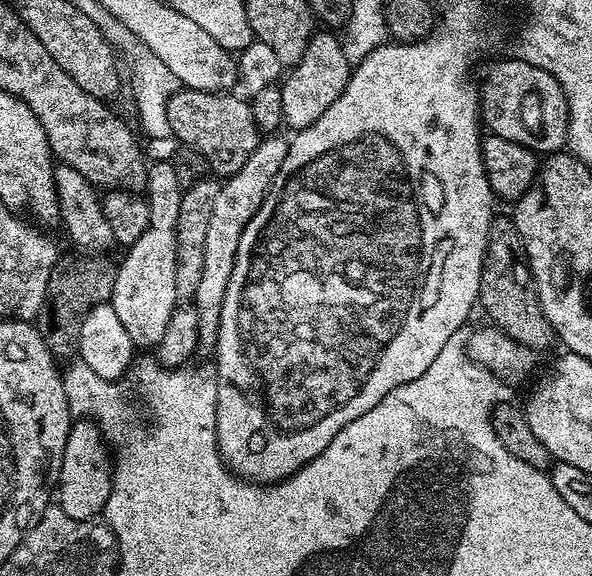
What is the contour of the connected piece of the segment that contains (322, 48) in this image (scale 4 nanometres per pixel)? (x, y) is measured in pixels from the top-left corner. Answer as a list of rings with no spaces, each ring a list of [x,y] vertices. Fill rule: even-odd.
[[[314,31],[307,42],[303,58],[299,58],[299,62],[284,73],[279,84],[279,103],[284,123],[288,126],[290,124],[293,130],[310,128],[323,114],[323,110],[327,110],[327,106],[331,106],[331,102],[343,94],[350,71],[347,57],[341,49],[341,40],[332,31]]]

